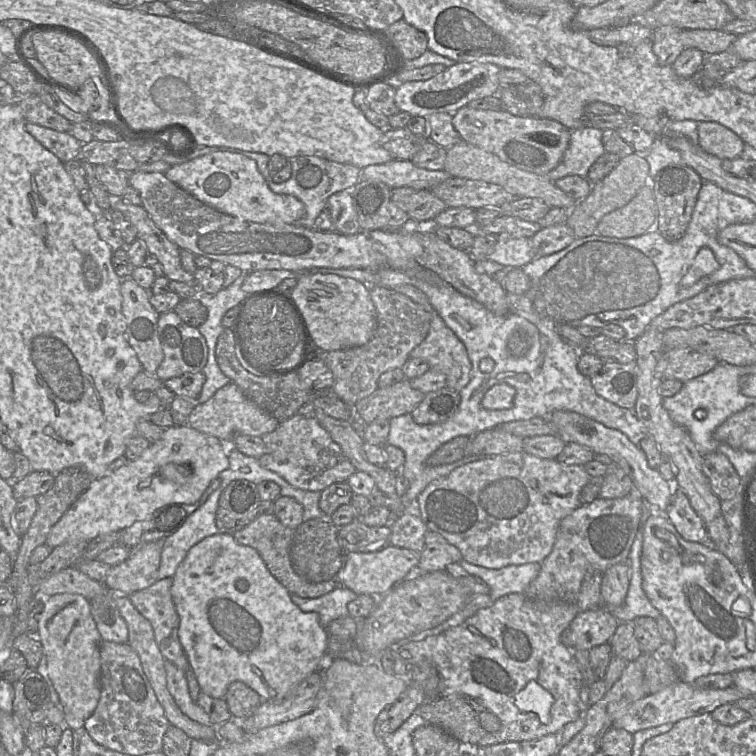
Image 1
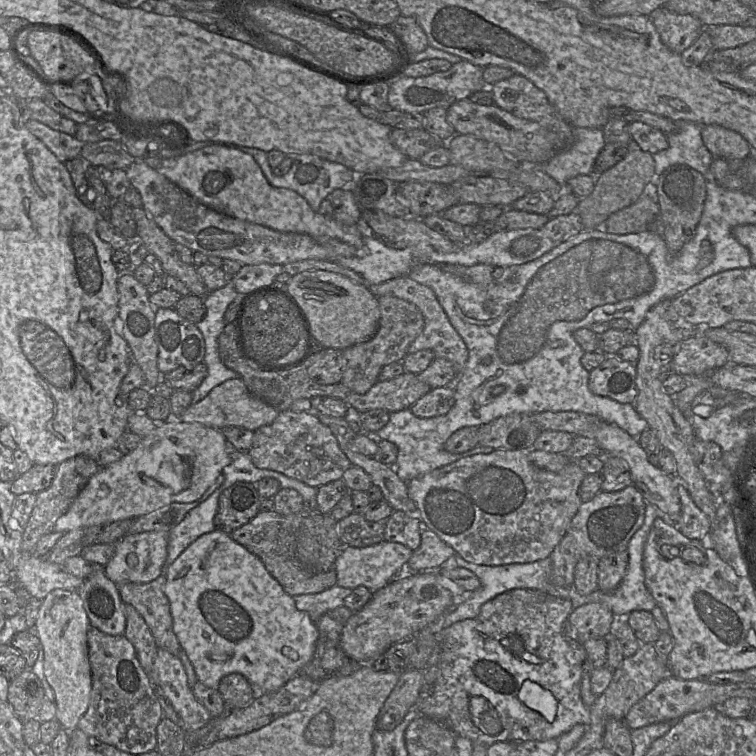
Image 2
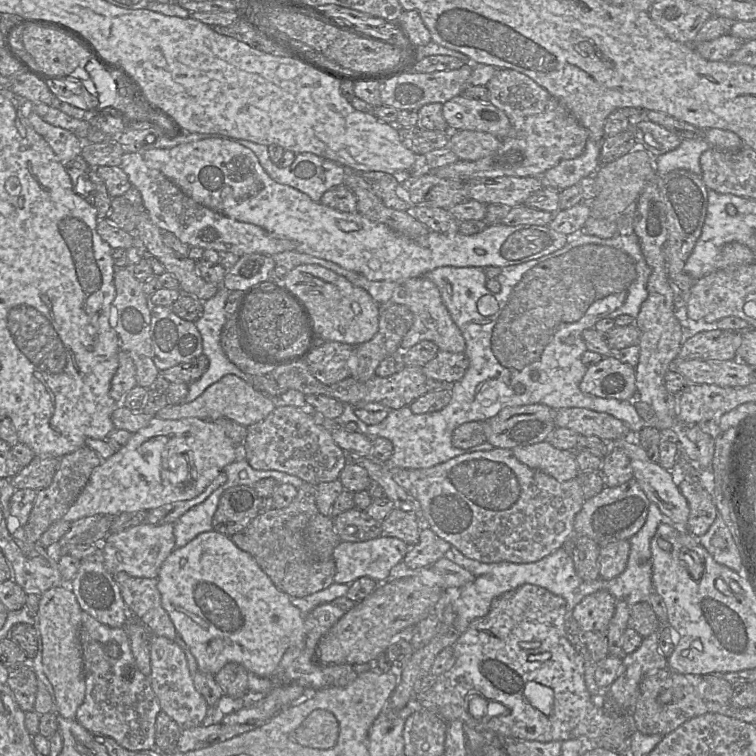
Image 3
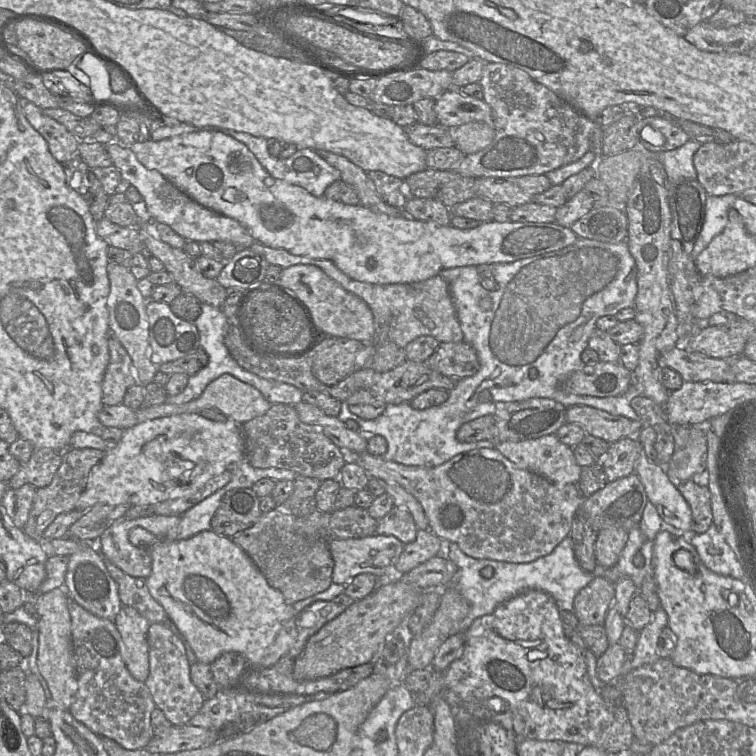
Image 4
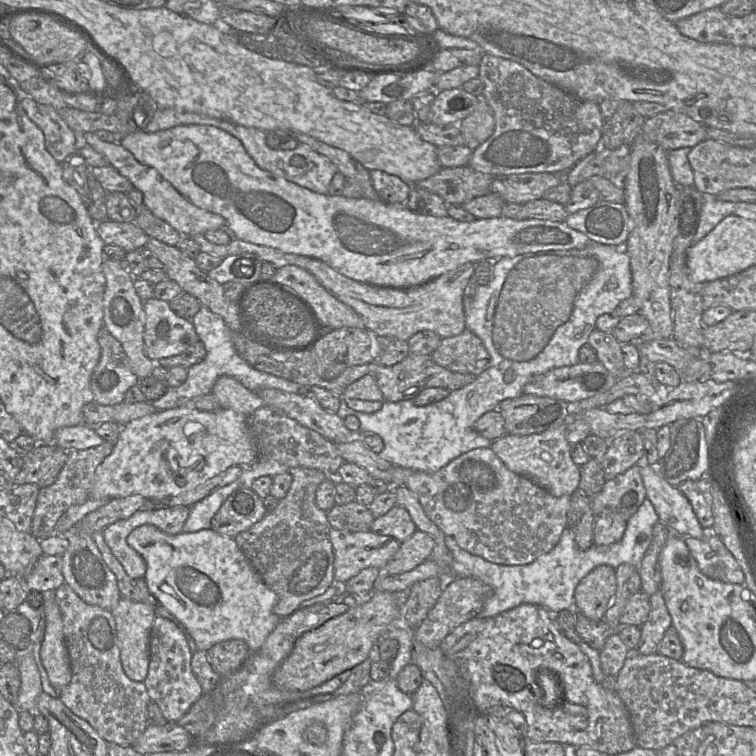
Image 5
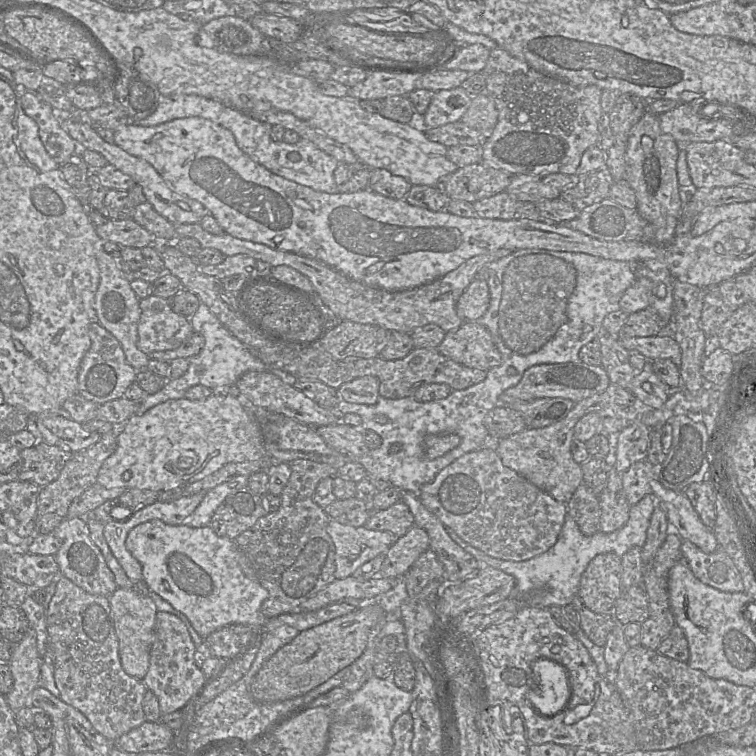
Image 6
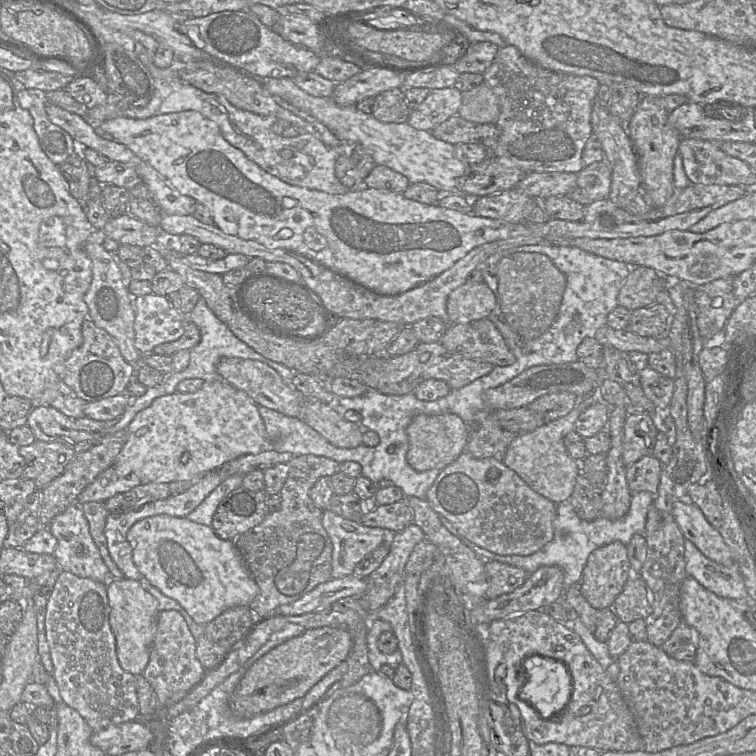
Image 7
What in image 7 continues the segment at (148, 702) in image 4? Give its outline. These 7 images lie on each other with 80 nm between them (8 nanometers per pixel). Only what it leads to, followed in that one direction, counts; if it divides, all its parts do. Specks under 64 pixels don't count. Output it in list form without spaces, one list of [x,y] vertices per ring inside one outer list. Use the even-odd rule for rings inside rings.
[[[70,572],[59,575],[46,606],[45,630],[53,664],[53,678],[62,701],[75,709],[93,731],[139,718],[136,676],[120,666],[116,656],[116,639],[109,621],[107,586]]]

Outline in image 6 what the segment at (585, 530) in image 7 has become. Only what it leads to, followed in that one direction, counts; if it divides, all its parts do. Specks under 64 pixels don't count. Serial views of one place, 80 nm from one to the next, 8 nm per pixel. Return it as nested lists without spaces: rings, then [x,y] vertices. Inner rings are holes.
[[[653,494],[645,495],[637,504],[630,506],[626,524],[610,533],[597,531],[592,535],[584,535],[574,519],[568,514],[565,517],[561,532],[555,544],[547,551],[527,560],[512,561],[494,558],[473,547],[463,540],[455,530],[445,527],[450,538],[462,549],[471,554],[480,566],[491,566],[515,578],[515,586],[508,598],[524,600],[525,604],[548,608],[551,605],[564,606],[571,604],[578,595],[580,578],[588,563],[598,554],[614,553],[622,557],[632,547],[643,547],[650,518],[657,501]]]

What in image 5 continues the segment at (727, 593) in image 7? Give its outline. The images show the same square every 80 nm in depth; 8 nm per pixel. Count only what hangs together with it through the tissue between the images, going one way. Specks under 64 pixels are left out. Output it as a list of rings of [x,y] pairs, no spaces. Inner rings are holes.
[[[712,528],[704,529],[704,535],[700,539],[690,536],[681,537],[702,574],[725,583],[742,584],[744,582],[740,565]]]

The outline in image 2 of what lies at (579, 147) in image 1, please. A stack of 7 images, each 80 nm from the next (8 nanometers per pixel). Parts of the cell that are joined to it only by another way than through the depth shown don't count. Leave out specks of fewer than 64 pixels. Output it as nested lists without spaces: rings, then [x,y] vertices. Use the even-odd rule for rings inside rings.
[[[575,128],[571,145],[552,156],[543,169],[566,189],[571,178],[594,173],[596,159],[605,144],[602,129]]]

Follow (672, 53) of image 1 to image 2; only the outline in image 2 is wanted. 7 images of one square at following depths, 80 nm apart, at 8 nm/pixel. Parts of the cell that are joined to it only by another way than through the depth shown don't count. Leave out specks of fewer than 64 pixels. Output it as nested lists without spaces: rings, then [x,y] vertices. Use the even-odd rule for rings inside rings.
[[[660,7],[650,16],[661,41],[673,52],[681,54],[704,30],[699,19],[688,14],[677,14]]]

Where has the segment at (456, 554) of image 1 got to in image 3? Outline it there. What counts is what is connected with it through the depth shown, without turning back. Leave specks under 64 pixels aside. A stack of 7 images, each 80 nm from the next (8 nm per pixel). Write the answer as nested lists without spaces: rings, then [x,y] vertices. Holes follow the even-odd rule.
[[[423,527],[419,533],[419,542],[408,549],[402,562],[411,570],[429,567],[443,558],[451,546],[430,528]]]

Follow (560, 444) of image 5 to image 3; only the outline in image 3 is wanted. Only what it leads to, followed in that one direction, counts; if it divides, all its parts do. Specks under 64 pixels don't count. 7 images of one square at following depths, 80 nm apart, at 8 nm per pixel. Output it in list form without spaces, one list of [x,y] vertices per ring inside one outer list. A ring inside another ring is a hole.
[[[547,441],[511,450],[521,463],[560,482],[576,478],[580,473],[574,451],[557,449]]]

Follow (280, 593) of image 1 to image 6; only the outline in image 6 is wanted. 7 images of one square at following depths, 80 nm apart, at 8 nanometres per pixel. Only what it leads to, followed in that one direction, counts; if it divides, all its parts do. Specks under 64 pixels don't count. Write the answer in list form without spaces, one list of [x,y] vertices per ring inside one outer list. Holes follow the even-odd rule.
[[[150,520],[134,527],[127,535],[126,548],[140,562],[142,566],[143,580],[148,588],[168,601],[175,609],[182,612],[191,622],[196,632],[204,639],[215,630],[230,624],[249,624],[251,626],[263,626],[267,618],[261,612],[261,604],[268,596],[268,591],[261,585],[253,567],[244,553],[238,548],[235,539],[223,538],[213,531],[210,526],[192,527],[187,524],[168,525],[161,520]]]

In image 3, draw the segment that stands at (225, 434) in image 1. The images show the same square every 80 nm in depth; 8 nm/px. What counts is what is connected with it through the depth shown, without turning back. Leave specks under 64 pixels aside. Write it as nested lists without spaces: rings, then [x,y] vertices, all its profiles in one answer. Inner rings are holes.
[[[226,375],[218,382],[209,386],[194,401],[180,405],[167,405],[155,415],[155,418],[167,420],[179,420],[183,418],[214,420],[224,417],[244,427],[248,427],[264,420],[274,409],[275,405],[270,397],[257,391],[252,385],[241,378],[235,375]]]

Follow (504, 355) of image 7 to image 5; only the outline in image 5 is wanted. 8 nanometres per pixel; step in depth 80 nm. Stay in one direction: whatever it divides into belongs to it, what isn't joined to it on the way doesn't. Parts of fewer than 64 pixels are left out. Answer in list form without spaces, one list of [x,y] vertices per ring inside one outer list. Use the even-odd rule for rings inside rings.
[[[469,329],[457,336],[442,338],[431,356],[438,365],[452,372],[473,376],[488,369],[491,361],[481,339]]]

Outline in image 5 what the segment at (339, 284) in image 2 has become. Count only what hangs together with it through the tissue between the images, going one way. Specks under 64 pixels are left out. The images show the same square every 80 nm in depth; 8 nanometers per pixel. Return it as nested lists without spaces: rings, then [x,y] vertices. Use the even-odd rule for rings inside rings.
[[[285,265],[276,270],[272,280],[285,287],[285,291],[295,291],[307,303],[323,328],[365,328],[361,317],[327,291],[307,270]]]

